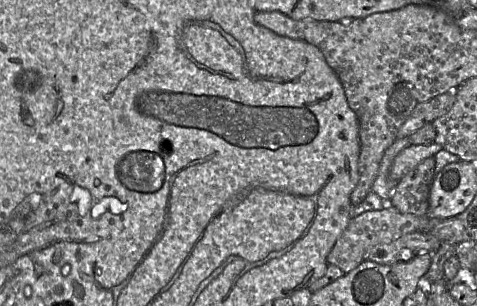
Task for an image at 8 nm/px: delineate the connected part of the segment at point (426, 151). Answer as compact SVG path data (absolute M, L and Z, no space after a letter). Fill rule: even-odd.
M433 142L430 145L409 145L393 160L389 170L389 178L399 182L406 174L417 167L423 160L434 157L443 148Z

